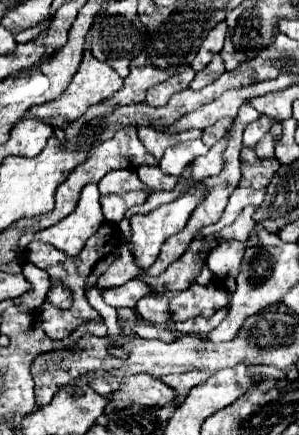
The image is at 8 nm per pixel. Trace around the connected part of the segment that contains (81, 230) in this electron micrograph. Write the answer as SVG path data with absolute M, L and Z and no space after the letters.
M95 183L85 185L85 189L81 191L79 205L71 215L39 233L25 233L19 239L19 249L25 251L25 247L31 241L43 241L61 249L67 255L77 255L85 247L85 241L101 227L101 223L105 223L99 199L101 193L97 185Z

